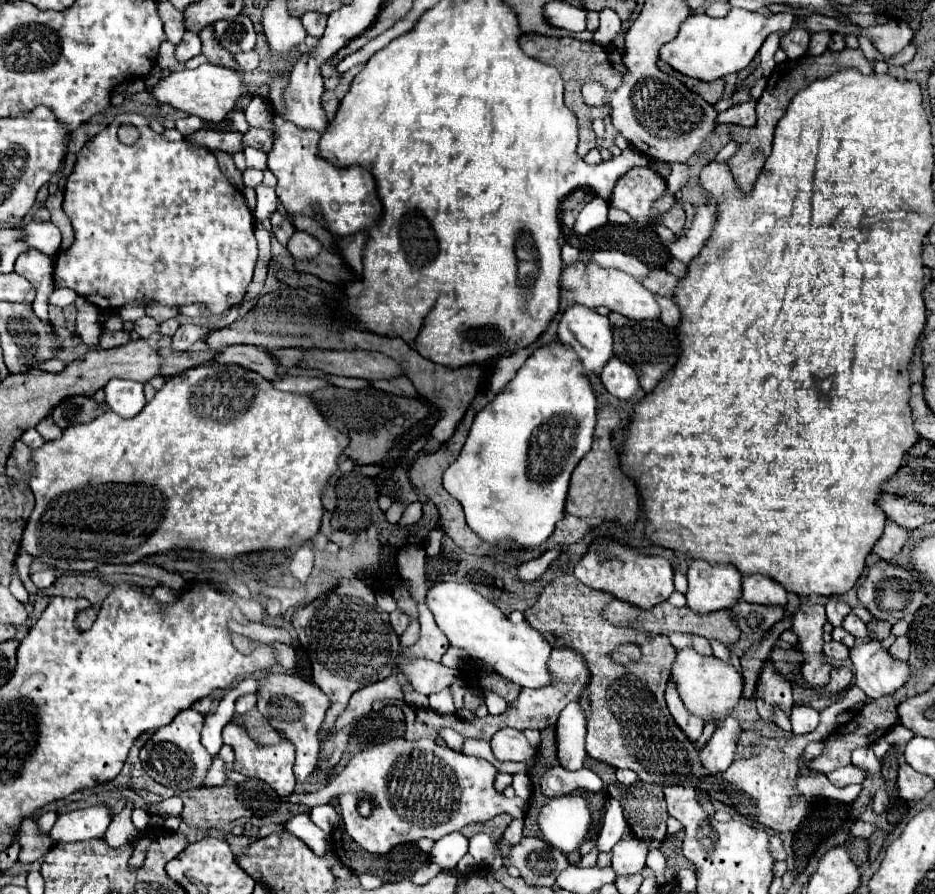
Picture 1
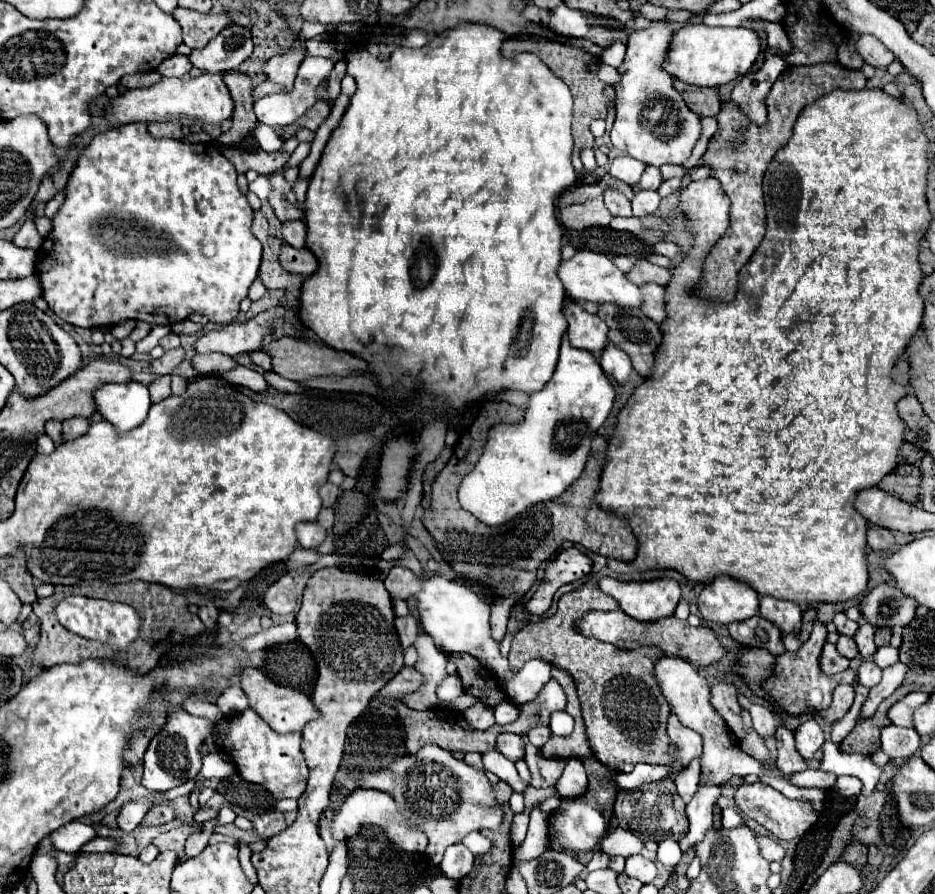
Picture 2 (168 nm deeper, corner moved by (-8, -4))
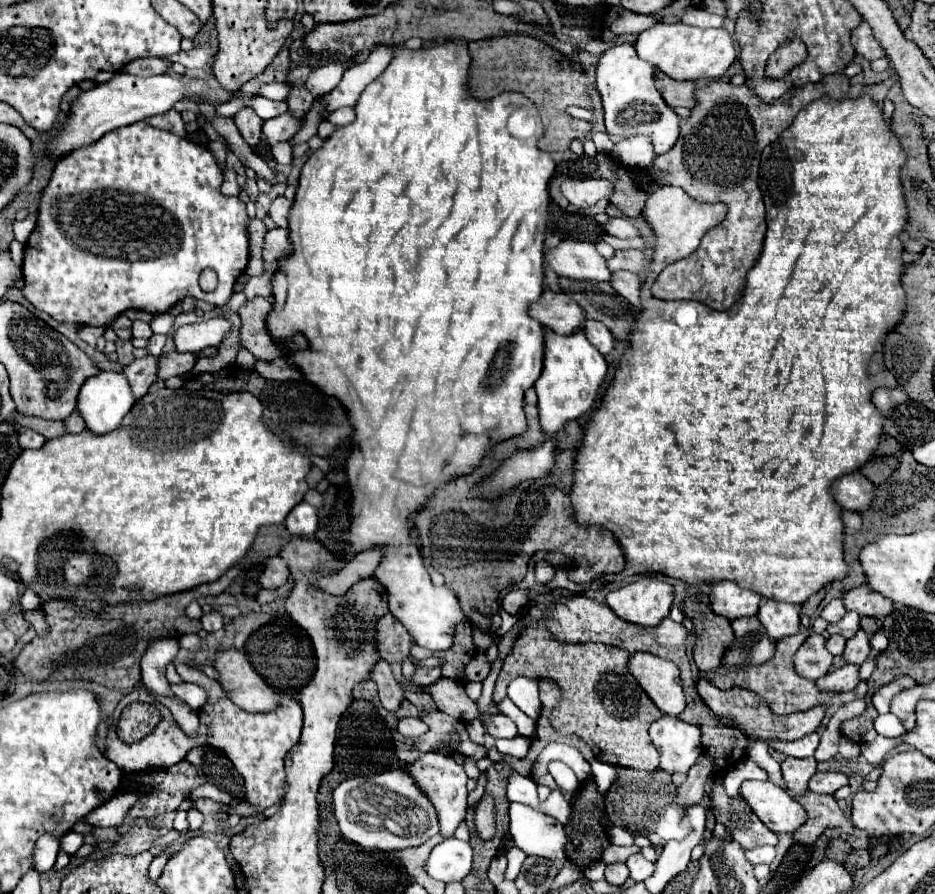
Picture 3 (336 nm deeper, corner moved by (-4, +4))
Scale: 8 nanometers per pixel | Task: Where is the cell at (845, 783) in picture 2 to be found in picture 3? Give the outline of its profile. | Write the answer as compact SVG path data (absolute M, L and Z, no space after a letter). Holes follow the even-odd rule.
M817 771L809 779L809 789L813 793L823 793L823 795L833 795L843 785L847 785L847 775L837 773L837 771L825 771L825 773Z

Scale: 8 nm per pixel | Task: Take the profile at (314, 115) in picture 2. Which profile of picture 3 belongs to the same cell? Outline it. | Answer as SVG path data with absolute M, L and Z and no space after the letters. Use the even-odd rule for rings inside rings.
M283 113L281 117L267 119L263 123L263 137L269 145L275 145L279 141L289 141L297 133L297 119L291 113Z

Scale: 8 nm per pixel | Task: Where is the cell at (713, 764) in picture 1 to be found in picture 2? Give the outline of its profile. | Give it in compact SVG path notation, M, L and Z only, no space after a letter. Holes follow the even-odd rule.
M699 785L693 799L687 803L689 831L679 841L679 847L683 851L687 851L689 847L695 847L703 839L705 831L711 827L713 805L717 803L719 795L721 795L721 785Z

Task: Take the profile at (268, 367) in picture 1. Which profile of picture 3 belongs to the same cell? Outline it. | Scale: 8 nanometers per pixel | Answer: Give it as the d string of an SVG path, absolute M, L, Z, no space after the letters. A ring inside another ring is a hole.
M163 353L157 359L157 377L159 379L169 379L173 375L183 375L193 369L197 357L193 353Z

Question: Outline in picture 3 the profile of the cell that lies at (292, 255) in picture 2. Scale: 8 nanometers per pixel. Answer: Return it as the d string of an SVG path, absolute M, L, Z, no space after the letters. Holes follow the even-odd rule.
M275 227L275 229L267 231L265 241L263 241L263 253L261 253L267 263L277 261L281 255L285 255L289 251L291 251L291 243L287 239L287 229Z

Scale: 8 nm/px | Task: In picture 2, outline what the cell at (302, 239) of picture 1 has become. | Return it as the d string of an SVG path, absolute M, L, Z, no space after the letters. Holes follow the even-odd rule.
M289 221L281 229L283 239L295 247L295 249L305 249L307 247L307 227L303 221Z

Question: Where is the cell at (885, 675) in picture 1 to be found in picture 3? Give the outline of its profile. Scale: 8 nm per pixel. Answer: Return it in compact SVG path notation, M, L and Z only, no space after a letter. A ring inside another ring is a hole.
M843 665L841 669L835 669L815 681L817 689L823 693L845 693L855 689L857 683L859 683L859 665Z

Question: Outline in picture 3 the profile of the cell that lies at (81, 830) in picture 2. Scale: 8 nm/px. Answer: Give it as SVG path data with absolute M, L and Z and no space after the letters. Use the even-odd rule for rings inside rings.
M43 835L35 847L35 871L49 871L55 865L59 853L59 837Z

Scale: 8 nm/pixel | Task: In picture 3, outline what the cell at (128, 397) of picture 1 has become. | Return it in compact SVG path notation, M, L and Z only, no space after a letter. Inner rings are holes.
M101 371L99 375L83 383L79 397L77 397L77 413L83 417L85 429L91 429L91 433L97 433L97 435L105 435L119 427L121 419L133 407L133 403L135 399L131 395L131 387L127 379L117 371Z

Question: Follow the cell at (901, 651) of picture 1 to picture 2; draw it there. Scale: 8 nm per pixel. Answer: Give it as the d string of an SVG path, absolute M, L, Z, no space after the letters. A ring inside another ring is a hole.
M897 661L895 665L883 669L883 679L881 679L881 683L877 685L877 689L869 691L869 697L867 697L867 701L863 703L863 707L861 707L861 717L859 717L859 719L863 721L863 719L871 717L871 715L877 711L879 703L881 703L885 697L889 697L889 693L893 693L893 691L903 683L905 675L907 675L907 665L901 663L901 661Z

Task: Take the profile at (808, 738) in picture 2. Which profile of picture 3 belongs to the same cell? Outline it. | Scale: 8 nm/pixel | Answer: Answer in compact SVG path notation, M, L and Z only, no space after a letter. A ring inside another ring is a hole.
M809 733L801 739L795 739L795 741L789 741L789 743L773 743L771 741L771 747L787 757L797 757L797 759L805 759L805 757L811 757L815 753L819 745L819 733Z

